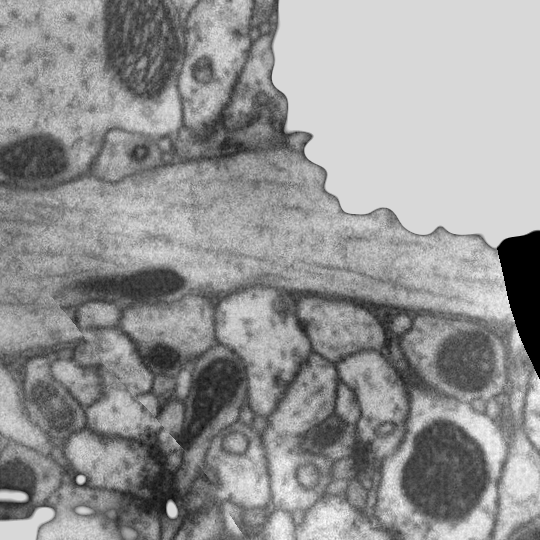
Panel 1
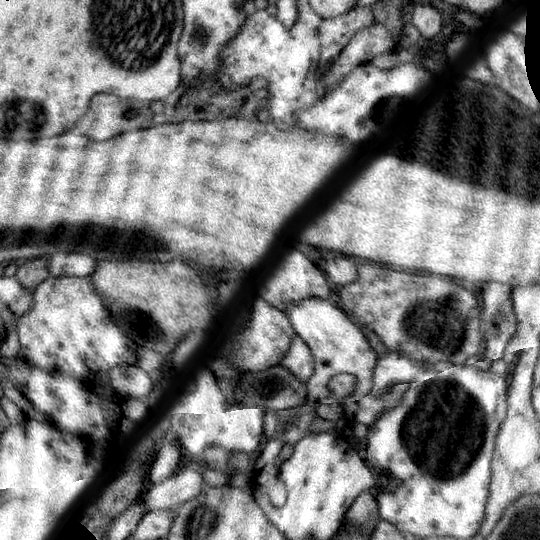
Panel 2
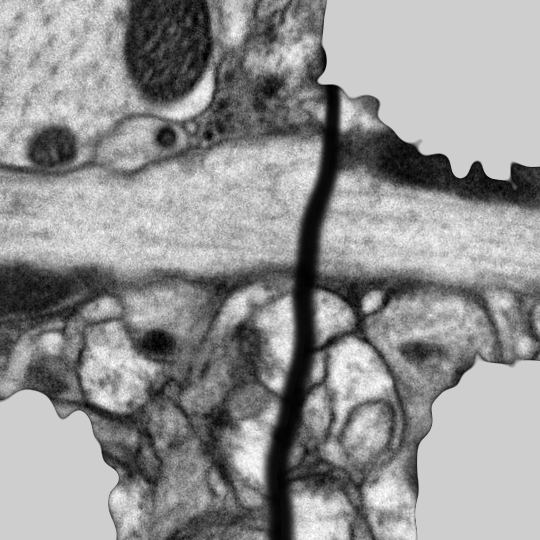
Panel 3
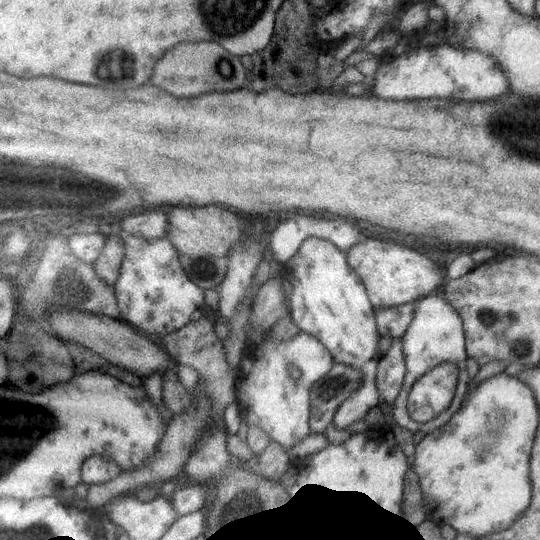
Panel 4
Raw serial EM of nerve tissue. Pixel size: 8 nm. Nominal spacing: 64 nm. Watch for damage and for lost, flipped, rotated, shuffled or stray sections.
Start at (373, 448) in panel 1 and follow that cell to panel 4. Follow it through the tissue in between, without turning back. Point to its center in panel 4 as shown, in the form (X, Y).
(435, 336)

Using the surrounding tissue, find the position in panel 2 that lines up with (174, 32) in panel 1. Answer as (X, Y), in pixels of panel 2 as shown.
(169, 0)

